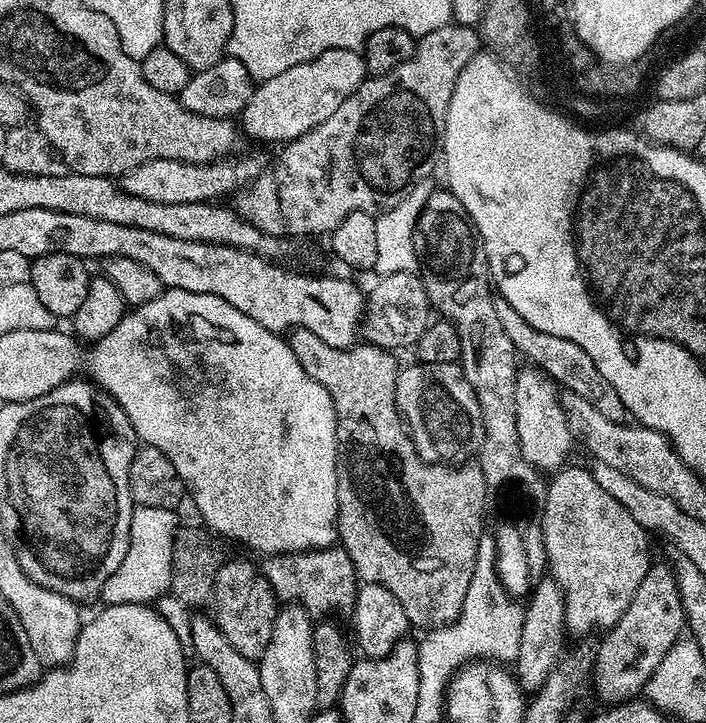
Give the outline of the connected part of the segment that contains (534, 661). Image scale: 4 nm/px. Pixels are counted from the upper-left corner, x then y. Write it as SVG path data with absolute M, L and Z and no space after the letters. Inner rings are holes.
M540 578L535 581L536 589L531 589L523 605L524 621L522 622L522 642L518 642L518 654L514 661L514 675L525 693L535 694L550 678L550 672L565 655L564 636L566 637L566 606L564 595L558 582L551 578Z

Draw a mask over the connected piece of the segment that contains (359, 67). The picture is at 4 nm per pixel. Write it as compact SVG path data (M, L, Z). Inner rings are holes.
M357 49L326 50L310 62L290 66L290 70L282 70L282 74L274 74L274 78L257 83L250 102L244 107L242 113L245 128L243 131L245 133L248 131L256 140L280 140L279 142L296 140L311 128L326 122L326 118L330 118L330 114L334 114L334 110L338 110L338 106L342 106L342 102L346 102L346 98L350 98L350 94L354 94L354 90L358 90L358 86L364 83L365 79L364 58Z

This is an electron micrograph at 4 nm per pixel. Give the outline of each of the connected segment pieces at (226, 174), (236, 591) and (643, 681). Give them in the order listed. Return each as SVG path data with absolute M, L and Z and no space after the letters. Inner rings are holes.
M237 155L235 158L225 158L223 160L216 160L213 164L191 164L190 162L178 162L177 160L143 160L138 166L128 169L123 176L119 177L118 183L120 187L126 190L126 194L134 194L138 198L146 198L147 201L152 202L166 202L167 204L177 204L178 202L202 202L207 204L209 202L220 202L225 198L223 196L231 197L233 194L240 191L242 188L247 188L253 180L256 179L262 172L265 171L266 164L260 156L240 156Z
M225 559L218 570L216 585L212 591L211 603L216 604L214 619L218 630L226 634L226 642L246 658L259 661L266 654L270 634L274 630L274 618L278 611L278 601L270 582L263 571L248 560Z
M660 562L653 563L646 570L646 578L642 578L634 598L630 598L630 606L626 606L622 618L603 633L604 641L594 648L590 684L596 687L605 705L626 704L637 699L650 682L654 670L658 670L662 658L666 658L669 650L681 639L685 628L684 607L678 594L675 571L669 565L667 568Z

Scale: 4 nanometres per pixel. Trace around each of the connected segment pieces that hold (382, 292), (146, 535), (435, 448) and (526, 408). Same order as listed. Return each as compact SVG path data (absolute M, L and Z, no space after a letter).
M399 272L380 276L367 293L364 302L364 318L360 322L360 336L363 343L373 344L376 348L397 350L396 348L415 349L418 338L434 316L432 304L428 301L426 286L416 272Z
M135 505L130 518L130 542L122 566L106 578L99 599L110 604L151 605L161 596L169 595L172 586L172 555L174 534L178 527L177 513L170 508Z
M412 362L412 365L410 365L409 368L401 367L396 374L396 411L400 413L408 429L408 435L412 438L412 445L416 447L416 452L428 464L450 464L453 466L459 466L465 462L471 461L480 451L482 438L484 437L484 427L482 426L482 406L478 404L478 398L474 394L474 390L459 363L421 364L419 362Z
M524 366L517 371L514 386L514 410L518 410L518 442L522 446L522 454L526 462L530 462L541 473L552 474L565 467L568 451L574 448L570 434L570 426L566 422L564 407L560 404L560 392L553 379L535 366Z

